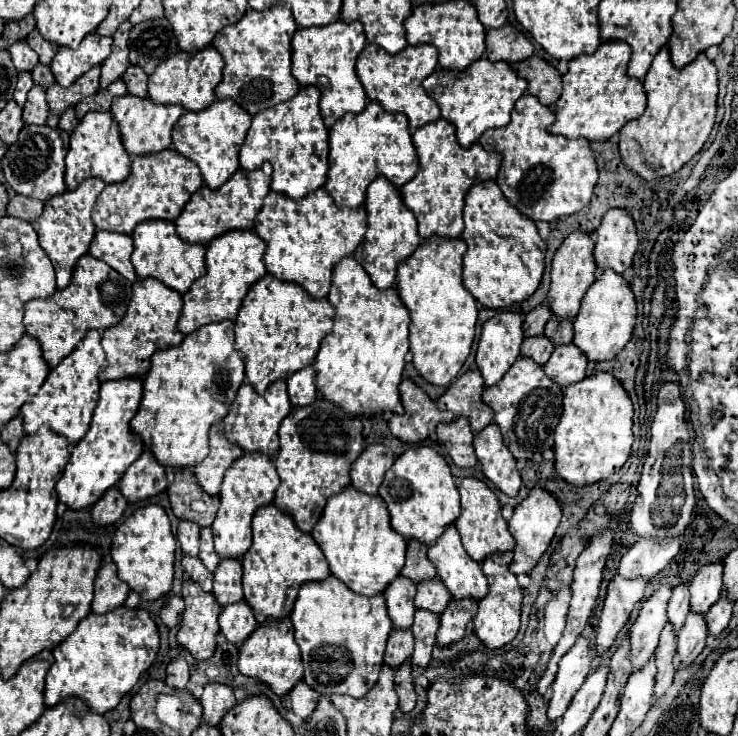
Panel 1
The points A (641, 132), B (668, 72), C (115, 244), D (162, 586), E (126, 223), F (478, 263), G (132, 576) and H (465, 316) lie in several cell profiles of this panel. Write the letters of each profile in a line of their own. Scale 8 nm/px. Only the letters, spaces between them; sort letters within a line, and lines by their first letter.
A B
C
D G
E
F
H

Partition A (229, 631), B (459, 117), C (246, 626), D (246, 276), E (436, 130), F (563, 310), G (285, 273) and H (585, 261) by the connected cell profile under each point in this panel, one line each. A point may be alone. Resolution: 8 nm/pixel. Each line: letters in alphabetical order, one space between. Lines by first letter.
A C
B
D
E
F H
G

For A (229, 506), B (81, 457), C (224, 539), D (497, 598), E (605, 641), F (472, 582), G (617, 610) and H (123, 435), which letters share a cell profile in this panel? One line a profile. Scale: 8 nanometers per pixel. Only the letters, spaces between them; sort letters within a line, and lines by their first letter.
A C
B H
D
E G
F

